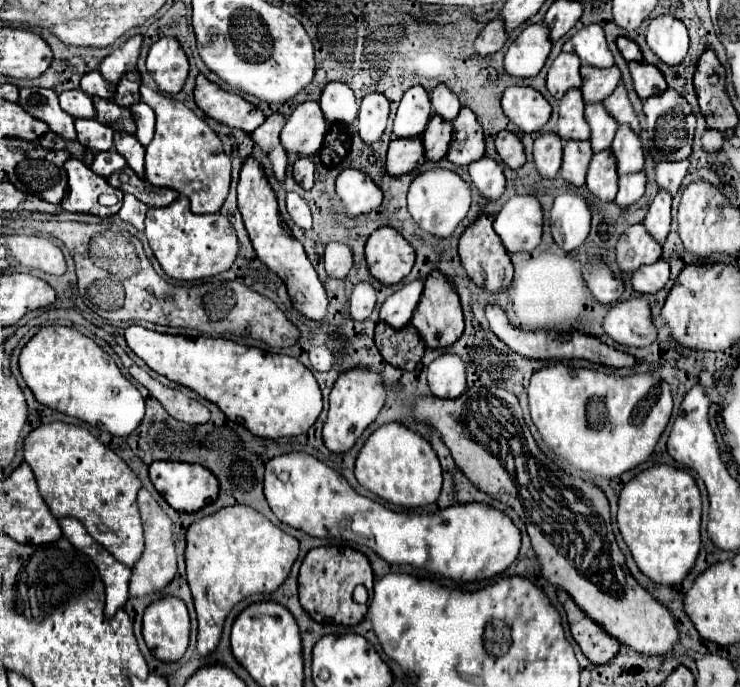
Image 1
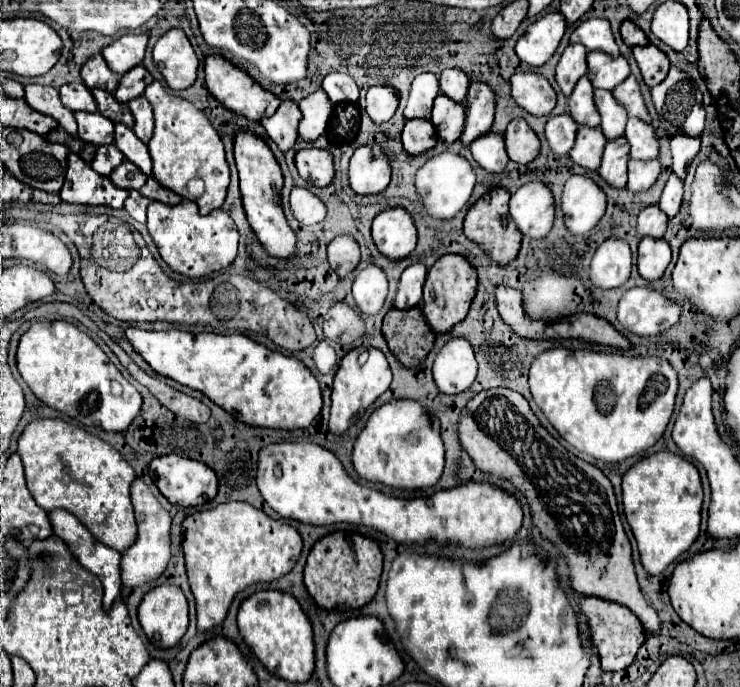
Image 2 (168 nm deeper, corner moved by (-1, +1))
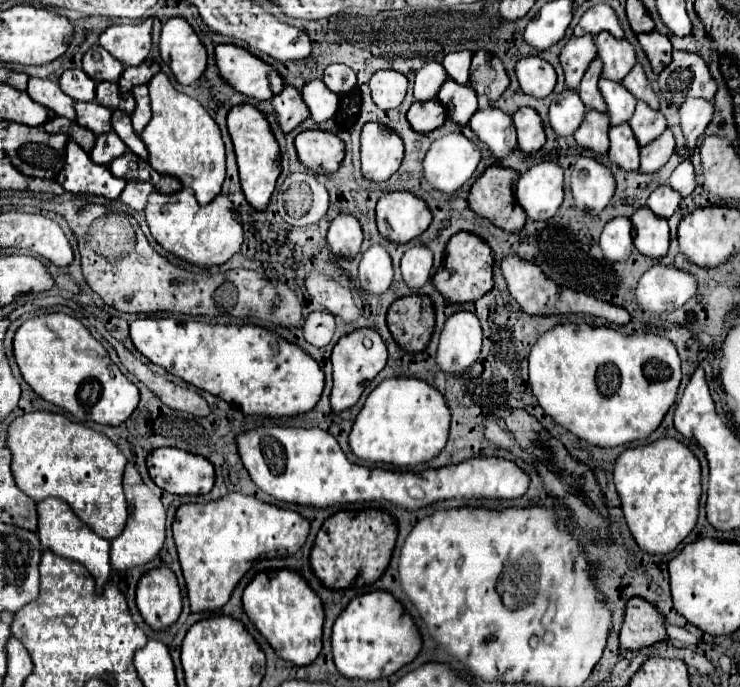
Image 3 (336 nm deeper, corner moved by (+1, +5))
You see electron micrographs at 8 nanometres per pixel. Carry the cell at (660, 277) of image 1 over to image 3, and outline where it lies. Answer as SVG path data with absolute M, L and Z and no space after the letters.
M640 208L632 216L634 246L648 258L660 260L668 252L668 222L664 218L652 218L650 208Z

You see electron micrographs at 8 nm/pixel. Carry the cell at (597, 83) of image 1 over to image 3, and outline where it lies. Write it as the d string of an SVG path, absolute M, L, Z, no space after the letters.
M598 34L594 38L598 58L602 60L602 78L620 82L636 64L634 48L626 40L616 40L612 34Z

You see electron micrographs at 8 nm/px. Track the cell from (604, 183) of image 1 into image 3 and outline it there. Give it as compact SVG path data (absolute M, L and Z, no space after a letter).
M628 124L612 126L610 148L608 148L610 162L626 172L632 172L632 170L638 170L638 154L640 154L640 146L638 142L634 142L634 134L630 126Z

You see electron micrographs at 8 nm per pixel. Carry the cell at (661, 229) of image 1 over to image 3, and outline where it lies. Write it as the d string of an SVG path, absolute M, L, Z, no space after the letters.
M684 160L670 176L670 188L676 190L682 198L684 196L690 196L692 190L694 190L694 168L692 168L692 162L690 160Z

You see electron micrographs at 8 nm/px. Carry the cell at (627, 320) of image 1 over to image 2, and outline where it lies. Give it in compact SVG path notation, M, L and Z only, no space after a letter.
M650 284L630 288L618 304L620 324L638 336L654 336L672 328L680 318L680 304Z

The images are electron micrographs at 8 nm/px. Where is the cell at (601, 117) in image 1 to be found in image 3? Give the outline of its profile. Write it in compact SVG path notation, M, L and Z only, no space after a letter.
M606 78L598 80L598 88L602 92L602 98L608 106L608 116L610 116L610 126L618 126L630 120L630 114L634 112L636 100L634 96L620 84L620 82L610 82Z

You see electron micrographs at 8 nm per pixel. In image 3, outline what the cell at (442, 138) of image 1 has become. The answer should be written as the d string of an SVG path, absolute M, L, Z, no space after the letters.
M446 80L438 92L438 102L446 108L452 122L458 126L466 126L472 118L472 114L478 110L476 94L470 90L470 86L458 86L454 80Z

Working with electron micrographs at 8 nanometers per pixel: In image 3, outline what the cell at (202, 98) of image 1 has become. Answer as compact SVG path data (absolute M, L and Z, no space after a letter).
M216 44L214 56L220 78L226 78L226 82L236 92L248 98L258 102L270 100L284 88L280 74L244 48L232 44Z

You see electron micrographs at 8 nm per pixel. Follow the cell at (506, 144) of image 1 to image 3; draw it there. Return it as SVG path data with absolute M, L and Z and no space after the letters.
M520 108L512 114L514 128L518 134L518 148L522 154L536 154L544 146L542 120L532 108Z

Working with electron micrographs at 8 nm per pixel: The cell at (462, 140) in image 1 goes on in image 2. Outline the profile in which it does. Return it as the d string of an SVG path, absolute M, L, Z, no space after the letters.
M472 80L466 96L466 128L462 132L462 144L470 146L474 138L490 132L496 112L494 104L496 96L492 94L492 88L486 82Z

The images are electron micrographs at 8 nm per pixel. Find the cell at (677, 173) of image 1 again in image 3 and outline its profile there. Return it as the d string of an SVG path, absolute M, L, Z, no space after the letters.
M686 98L686 102L680 106L680 126L686 138L688 152L694 152L696 138L704 132L704 128L712 120L712 112L714 112L714 102Z

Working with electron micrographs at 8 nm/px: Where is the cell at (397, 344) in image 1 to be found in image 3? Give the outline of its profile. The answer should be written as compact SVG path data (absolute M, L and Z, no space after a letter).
M422 294L398 298L386 316L388 330L396 344L410 354L418 354L428 346L434 332L434 320L432 302Z

